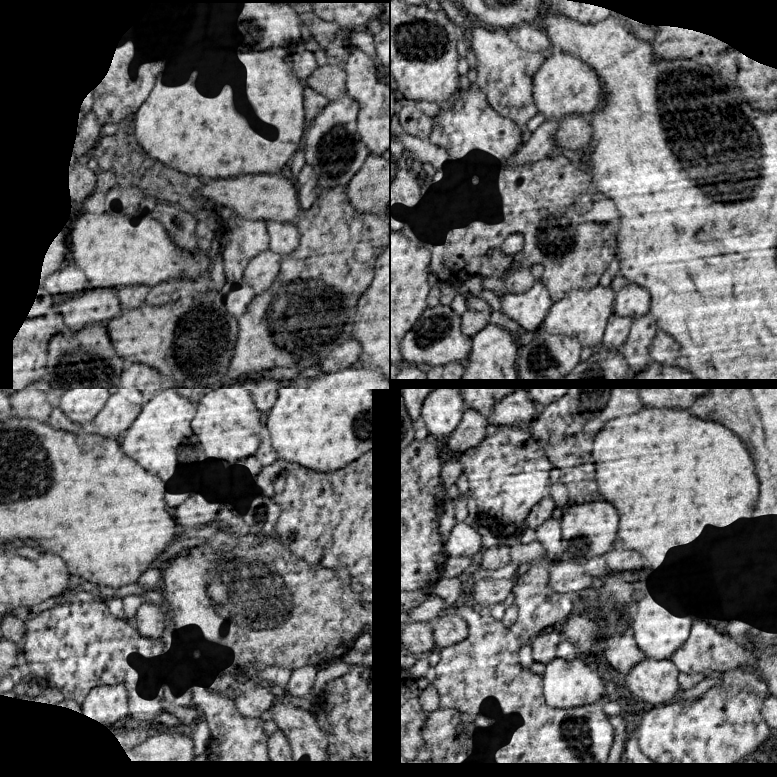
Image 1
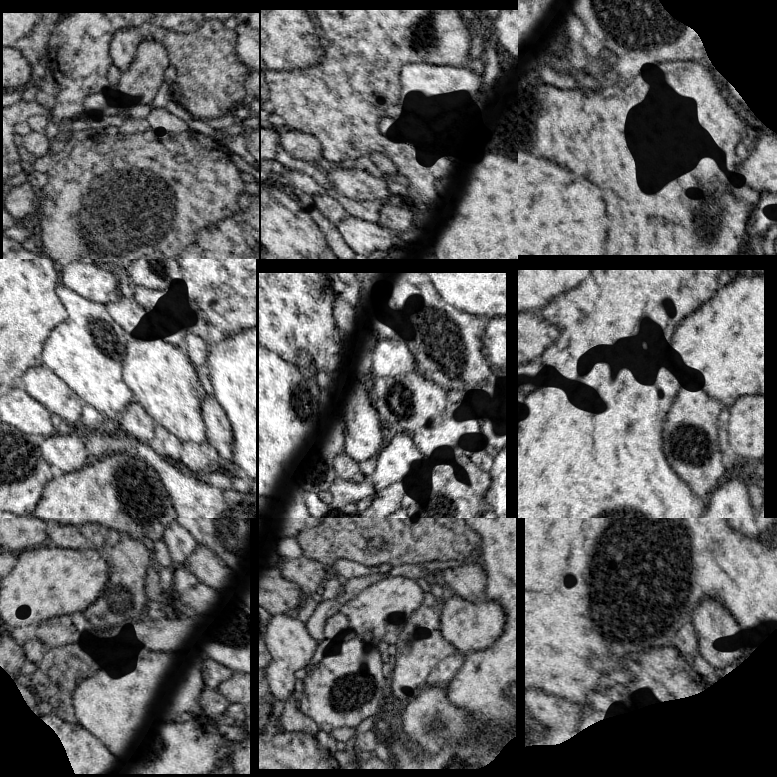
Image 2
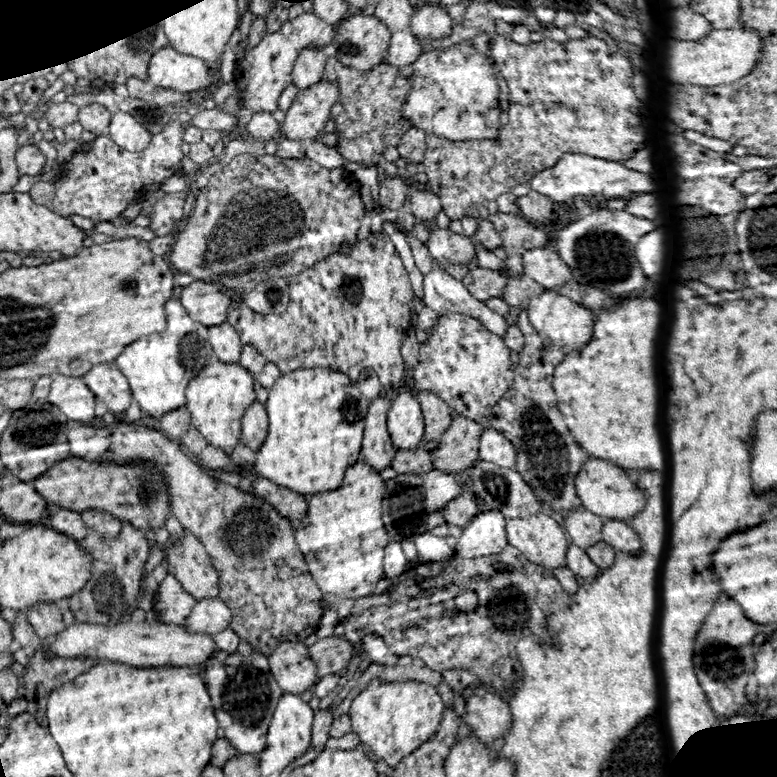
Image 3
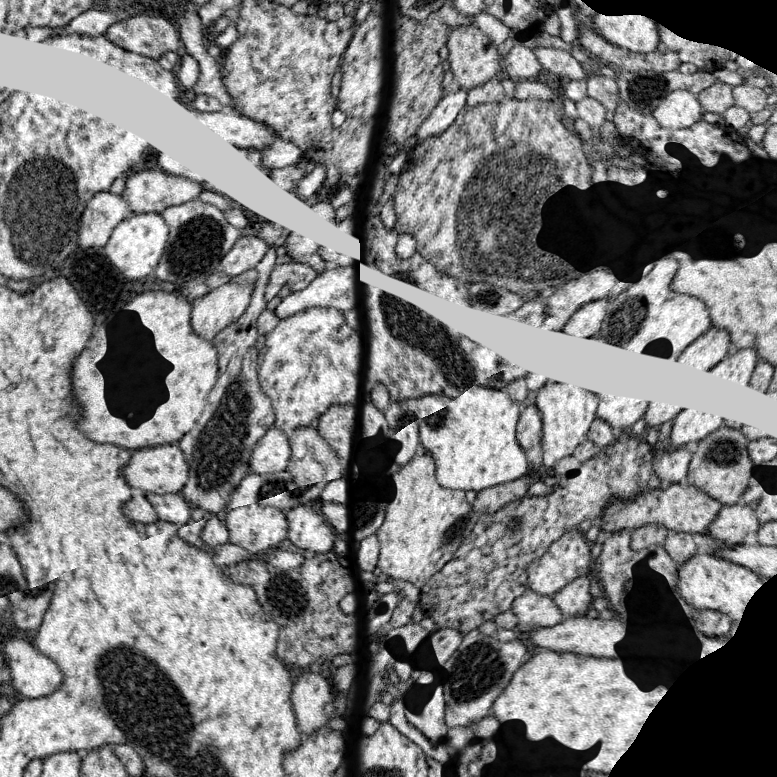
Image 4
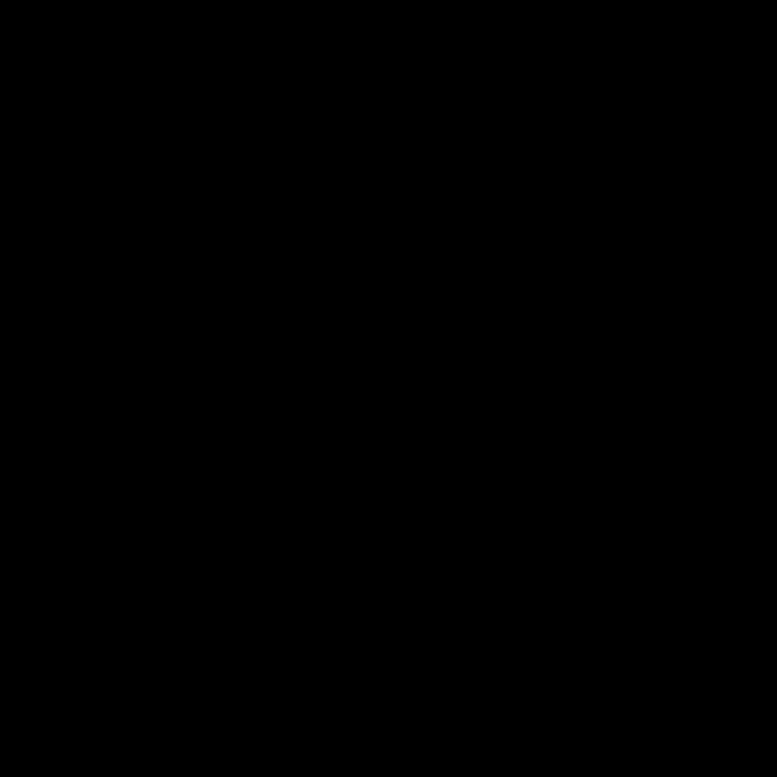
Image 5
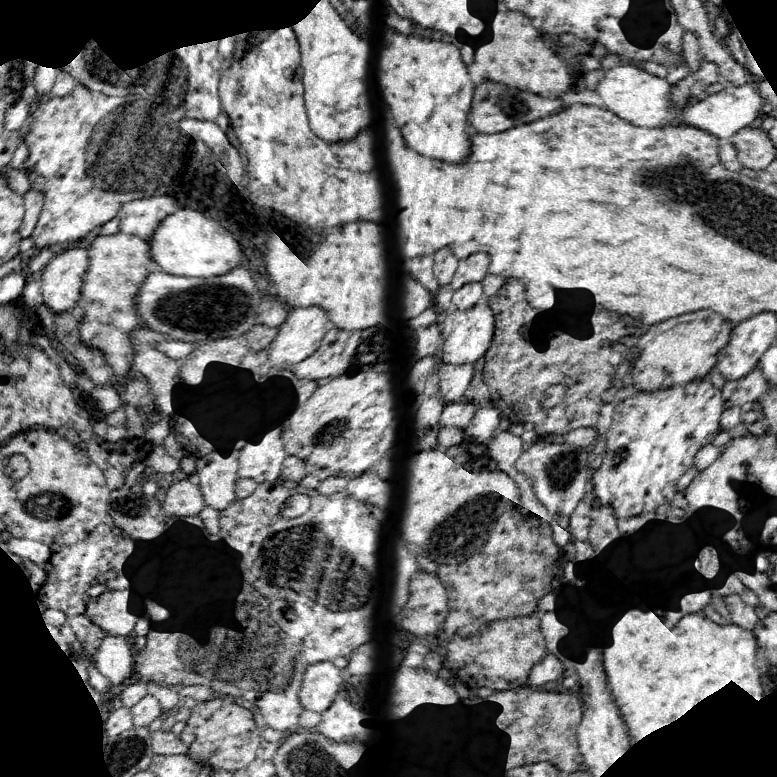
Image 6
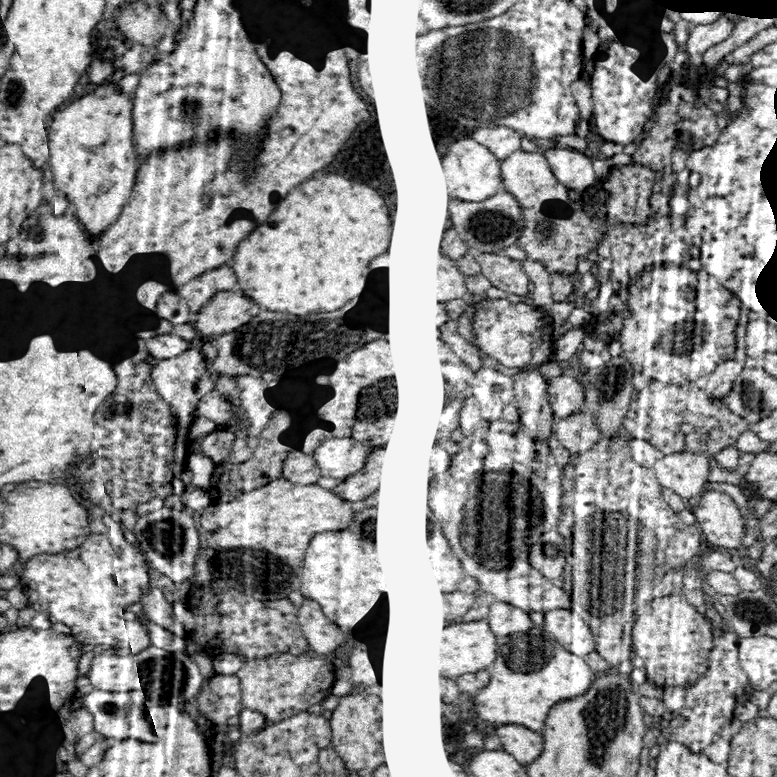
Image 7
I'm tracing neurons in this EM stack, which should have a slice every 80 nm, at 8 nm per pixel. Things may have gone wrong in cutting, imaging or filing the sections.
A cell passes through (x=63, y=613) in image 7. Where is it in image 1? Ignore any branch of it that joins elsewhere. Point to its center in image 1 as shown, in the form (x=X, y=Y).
(x=472, y=133)

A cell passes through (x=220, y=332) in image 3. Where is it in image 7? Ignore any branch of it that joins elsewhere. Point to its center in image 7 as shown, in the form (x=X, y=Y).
(x=505, y=618)

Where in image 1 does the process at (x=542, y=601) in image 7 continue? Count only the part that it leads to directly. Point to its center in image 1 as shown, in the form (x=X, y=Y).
(x=356, y=519)

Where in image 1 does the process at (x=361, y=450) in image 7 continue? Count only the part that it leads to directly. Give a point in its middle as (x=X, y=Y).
(x=441, y=412)

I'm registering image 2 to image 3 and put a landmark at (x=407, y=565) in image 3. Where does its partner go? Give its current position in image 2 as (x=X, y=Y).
(x=331, y=511)

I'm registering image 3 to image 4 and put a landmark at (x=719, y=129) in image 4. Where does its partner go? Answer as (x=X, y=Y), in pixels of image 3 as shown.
(x=88, y=149)

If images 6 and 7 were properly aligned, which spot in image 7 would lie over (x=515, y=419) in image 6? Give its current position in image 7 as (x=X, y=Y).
(x=176, y=473)

